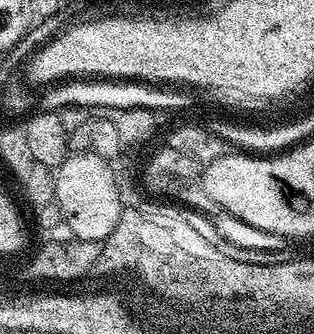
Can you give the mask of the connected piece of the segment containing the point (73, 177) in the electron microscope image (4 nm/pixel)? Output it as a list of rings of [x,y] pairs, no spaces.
[[[75,152],[55,170],[55,202],[63,213],[62,225],[71,229],[74,237],[102,243],[116,227],[124,207],[110,171],[112,167],[106,158],[90,152]]]

